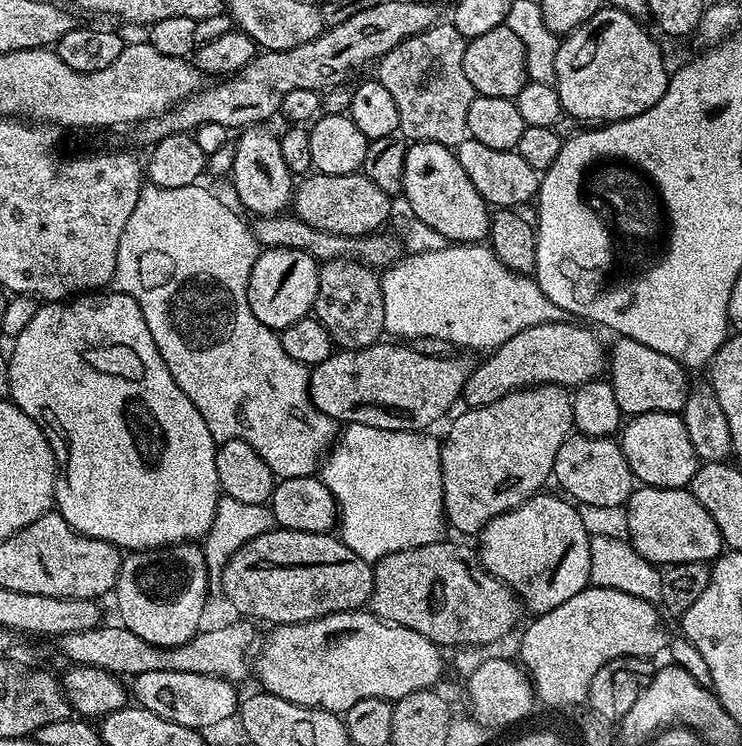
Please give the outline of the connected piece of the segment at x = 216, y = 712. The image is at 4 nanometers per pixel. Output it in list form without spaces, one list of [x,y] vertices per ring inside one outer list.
[[[153,670],[150,674],[138,674],[131,677],[130,696],[139,707],[158,714],[158,718],[166,718],[166,722],[178,722],[178,726],[186,726],[197,730],[209,730],[215,724],[237,715],[237,685],[230,680],[223,680],[210,674],[190,674],[174,670]]]

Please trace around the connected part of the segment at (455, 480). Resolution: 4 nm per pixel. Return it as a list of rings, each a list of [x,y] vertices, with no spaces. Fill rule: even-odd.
[[[535,384],[532,388],[520,388],[516,392],[506,394],[498,398],[498,402],[490,402],[490,406],[481,408],[468,408],[464,413],[453,422],[448,428],[448,433],[442,436],[440,446],[440,465],[442,466],[442,482],[444,483],[444,515],[447,523],[452,524],[460,532],[475,537],[484,527],[490,523],[498,514],[506,514],[514,510],[522,502],[526,502],[531,496],[537,495],[540,488],[547,480],[553,479],[552,471],[554,470],[554,458],[558,458],[558,449],[561,448],[562,442],[573,435],[574,425],[572,423],[572,392],[563,388],[560,384]]]

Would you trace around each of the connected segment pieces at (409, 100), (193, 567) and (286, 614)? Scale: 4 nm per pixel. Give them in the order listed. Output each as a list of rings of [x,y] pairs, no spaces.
[[[441,22],[422,34],[406,38],[380,57],[375,75],[398,105],[399,135],[405,141],[438,142],[455,150],[470,139],[466,113],[476,91],[470,86],[470,78],[466,78],[466,66],[462,66],[467,45],[468,41],[458,34],[455,26]]]
[[[185,542],[168,544],[165,548],[146,548],[142,552],[129,551],[121,559],[120,573],[114,589],[116,612],[120,615],[119,623],[138,634],[138,638],[146,638],[146,642],[159,648],[182,646],[201,631],[200,619],[204,616],[204,603],[208,600],[208,584],[208,566],[203,547],[199,543]]]
[[[279,526],[272,527],[268,532],[258,534],[252,541],[246,542],[236,553],[233,554],[229,561],[226,562],[222,570],[218,585],[226,599],[232,603],[232,608],[241,617],[247,618],[253,622],[261,622],[265,620],[268,626],[275,626],[278,624],[301,624],[302,622],[310,622],[317,620],[323,616],[330,614],[338,614],[339,612],[354,612],[363,609],[365,605],[372,599],[372,591],[374,590],[374,574],[372,573],[373,565],[367,560],[358,558],[358,554],[354,554],[354,550],[346,547],[343,540],[337,538],[335,535],[326,532],[299,532],[298,530],[290,530],[289,528],[282,528]]]

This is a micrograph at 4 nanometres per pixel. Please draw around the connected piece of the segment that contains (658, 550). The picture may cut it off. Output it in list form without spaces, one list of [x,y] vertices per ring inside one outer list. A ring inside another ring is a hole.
[[[637,487],[628,499],[627,512],[627,539],[633,550],[651,564],[671,566],[686,562],[712,562],[725,547],[718,526],[714,526],[714,518],[706,514],[702,502],[698,502],[688,488]]]

